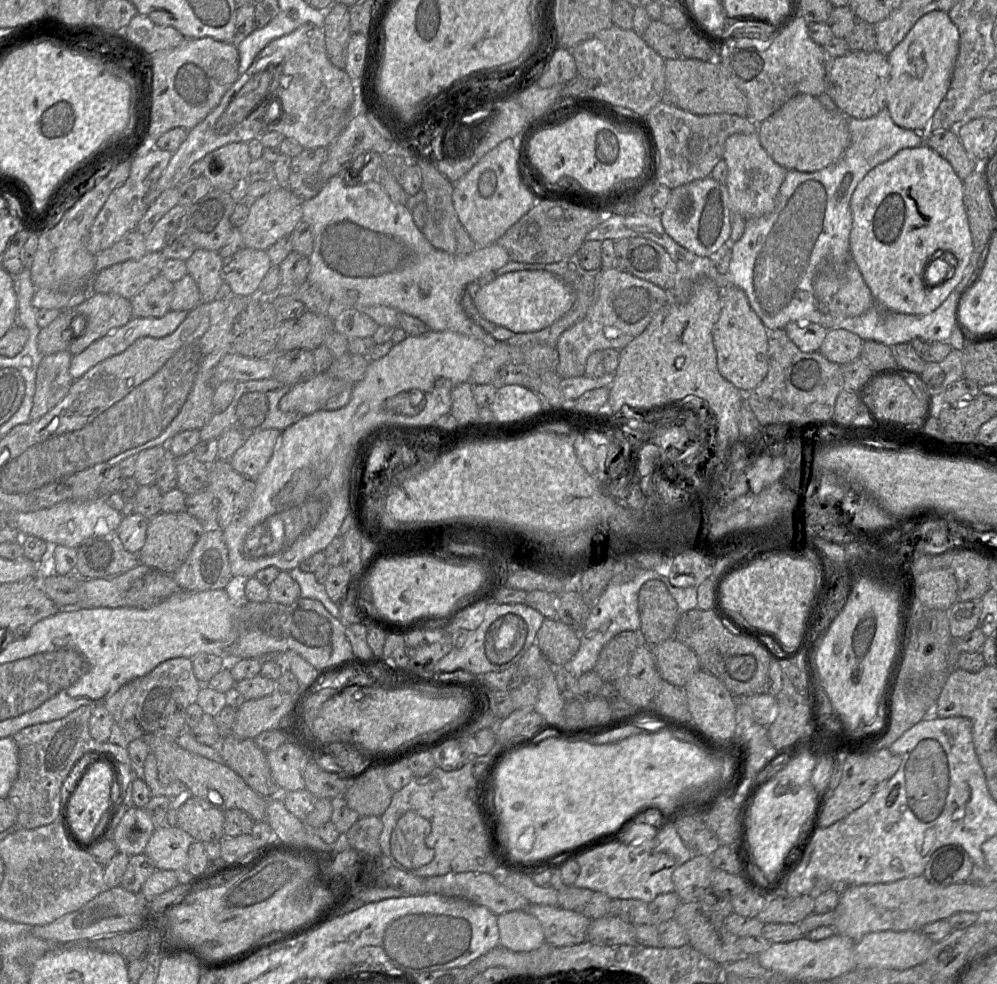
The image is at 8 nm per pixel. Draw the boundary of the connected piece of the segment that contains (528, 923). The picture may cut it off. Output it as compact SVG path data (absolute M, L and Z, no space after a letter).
M525 910L497 915L499 946L514 952L529 952L546 942L540 921Z

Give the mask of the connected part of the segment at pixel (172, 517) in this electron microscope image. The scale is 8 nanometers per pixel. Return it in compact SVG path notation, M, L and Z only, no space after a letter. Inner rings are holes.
M161 511L150 518L145 544L138 553L140 563L165 573L172 573L183 564L204 532L205 526L186 511Z

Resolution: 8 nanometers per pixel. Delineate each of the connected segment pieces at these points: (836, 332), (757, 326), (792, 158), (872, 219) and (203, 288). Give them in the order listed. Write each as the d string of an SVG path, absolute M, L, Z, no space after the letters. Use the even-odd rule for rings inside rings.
M830 329L819 348L829 361L839 365L850 363L860 357L864 341L844 329Z
M737 287L722 290L722 310L713 327L719 373L742 393L758 386L768 372L768 330L752 309L744 291Z
M798 94L758 124L757 134L767 154L786 170L814 173L836 164L850 145L849 117L829 111L817 97Z
M925 143L916 148L903 149L885 163L871 170L859 183L852 196L851 211L853 218L853 227L850 235L852 258L858 265L866 284L875 298L876 304L886 311L908 315L930 314L945 302L965 277L974 251L974 244L964 205L964 181L958 176L952 165L946 159L928 147ZM934 258L944 258L947 262L947 259L953 259L956 262L955 274L950 280L941 285L928 286L925 283L925 272L928 264Z
M196 249L186 260L187 271L196 281L201 302L211 302L217 298L224 282L221 276L223 258L216 251Z

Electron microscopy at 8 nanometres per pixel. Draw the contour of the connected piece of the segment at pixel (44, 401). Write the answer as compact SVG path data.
M68 349L43 356L36 373L30 421L41 418L67 395L74 381L69 372L72 357Z

